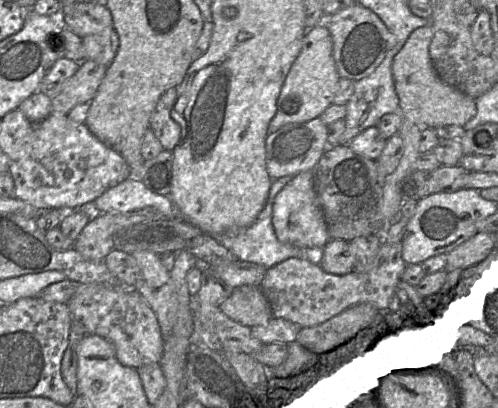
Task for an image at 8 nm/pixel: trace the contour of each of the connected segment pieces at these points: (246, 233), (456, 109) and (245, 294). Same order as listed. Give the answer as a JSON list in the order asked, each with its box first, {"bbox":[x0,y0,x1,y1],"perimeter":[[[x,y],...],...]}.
[{"bbox":[218,176,305,269],"perimeter":[[[285,176],[273,180],[268,194],[267,202],[260,212],[256,221],[248,227],[238,228],[224,232],[218,236],[219,242],[230,252],[232,255],[241,261],[250,262],[258,265],[262,265],[265,268],[269,269],[282,261],[289,258],[299,258],[305,259],[305,251],[297,246],[294,246],[290,243],[280,242],[275,234],[273,225],[272,225],[272,209],[273,202],[276,195],[280,190],[291,181],[292,176]]]},{"bbox":[392,25,476,128],"perimeter":[[[431,25],[415,29],[393,59],[392,74],[399,98],[399,113],[403,119],[422,128],[464,126],[476,114],[476,99],[446,84],[438,76],[429,55],[433,36]]]},{"bbox":[219,285,274,328],"perimeter":[[[244,285],[232,289],[219,310],[249,328],[266,326],[274,318],[270,304],[258,286]]]}]

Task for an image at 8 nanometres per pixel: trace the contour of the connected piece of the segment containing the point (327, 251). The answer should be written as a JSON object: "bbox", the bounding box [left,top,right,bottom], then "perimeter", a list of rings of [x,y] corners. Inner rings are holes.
{"bbox":[317,240,355,276],"perimeter":[[[329,240],[323,250],[321,262],[317,265],[324,272],[343,276],[354,271],[355,256],[347,241]]]}

